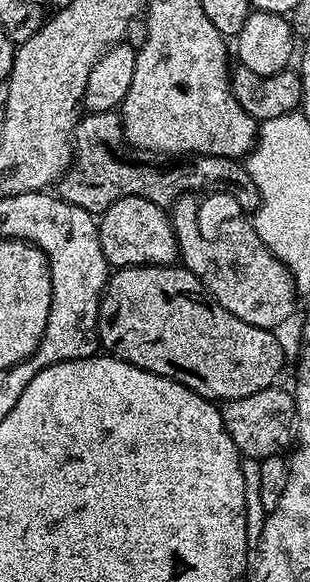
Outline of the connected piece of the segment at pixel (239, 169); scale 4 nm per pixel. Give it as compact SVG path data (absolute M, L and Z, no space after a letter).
M118 110L84 114L75 127L71 166L59 178L57 184L59 198L86 211L102 213L109 209L109 205L121 201L121 197L145 197L145 201L153 201L157 206L167 209L181 195L206 191L213 192L222 189L242 205L244 212L254 213L259 207L257 189L249 177L246 166L238 159L217 157L216 155L193 155L190 157L175 157L170 161L163 161L167 163L158 163L155 160L158 158L139 157L143 159L135 159L134 154L136 155L136 152L123 135L123 121Z

